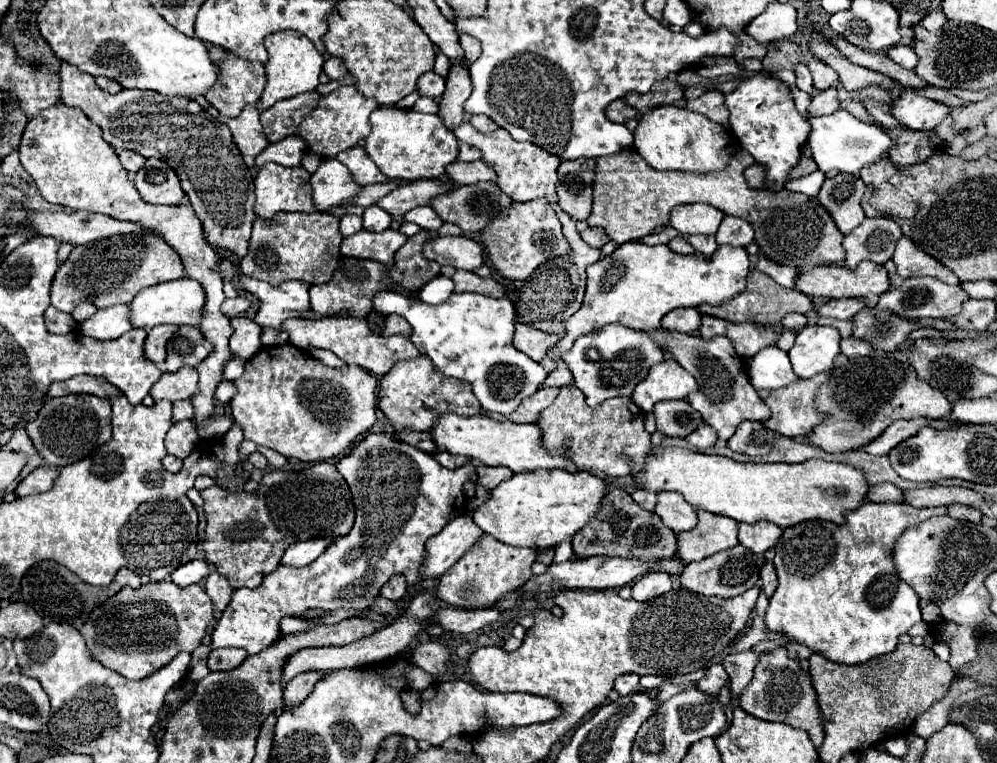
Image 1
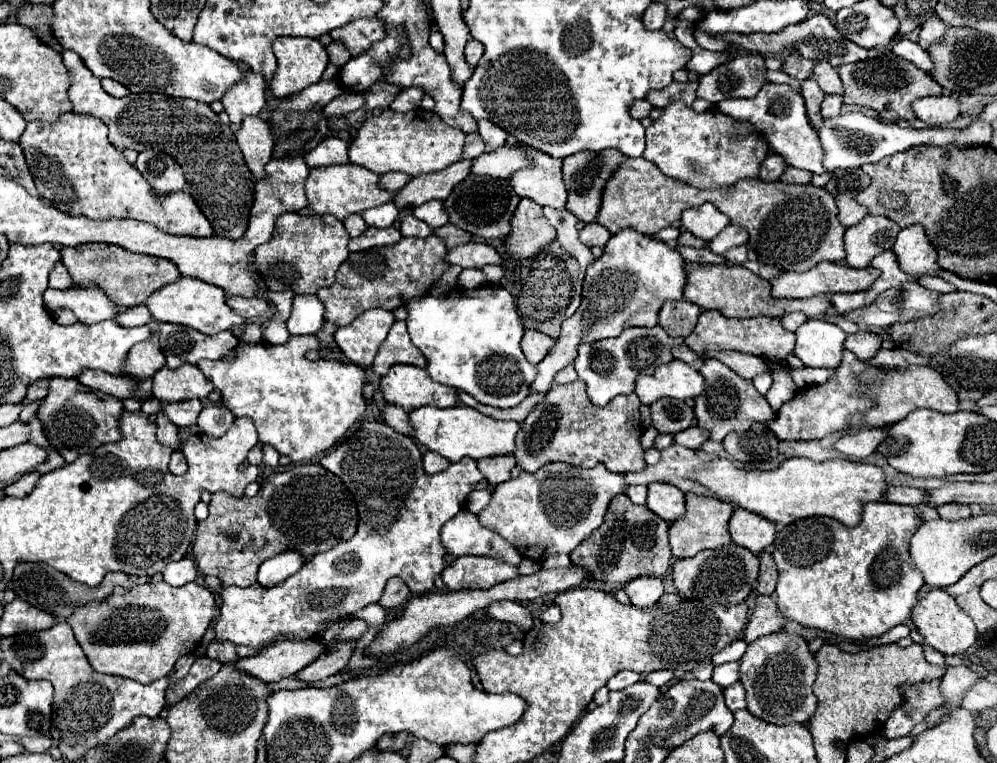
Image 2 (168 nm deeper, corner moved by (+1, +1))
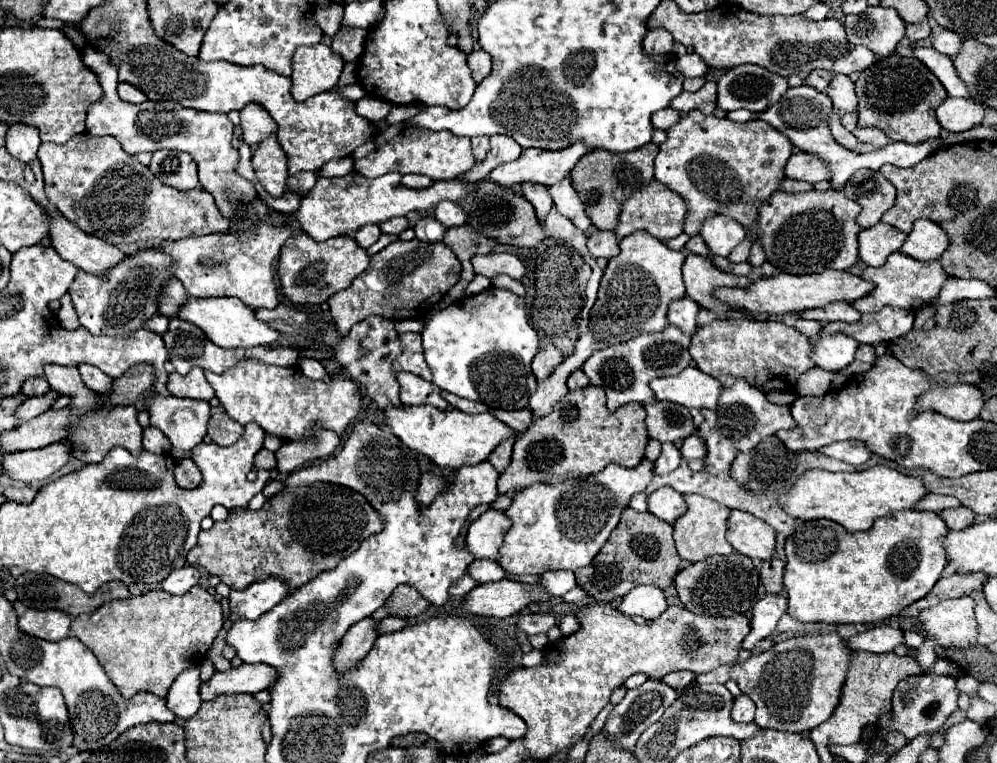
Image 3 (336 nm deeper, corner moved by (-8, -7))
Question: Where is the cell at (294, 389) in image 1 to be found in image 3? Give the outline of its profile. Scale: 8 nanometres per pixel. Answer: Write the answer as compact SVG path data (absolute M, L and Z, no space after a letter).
M250 358L240 360L224 374L206 372L206 380L216 390L216 398L232 420L242 426L256 422L266 434L284 442L312 440L316 428L332 430L342 436L362 410L360 388L354 380L334 378L330 384L324 380L310 380L296 366L272 366Z

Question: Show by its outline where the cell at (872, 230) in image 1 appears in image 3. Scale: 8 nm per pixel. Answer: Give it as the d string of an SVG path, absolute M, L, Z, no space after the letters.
M878 222L872 228L860 230L858 234L858 254L860 260L866 266L882 266L886 258L900 250L906 240L906 234L896 230L894 226L888 226L884 222Z

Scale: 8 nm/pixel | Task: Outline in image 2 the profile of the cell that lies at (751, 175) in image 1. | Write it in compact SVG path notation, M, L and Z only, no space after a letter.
M769 154L763 164L761 164L761 172L759 172L759 178L765 180L765 182L775 182L783 176L785 172L785 158L783 156L777 156L777 154Z

